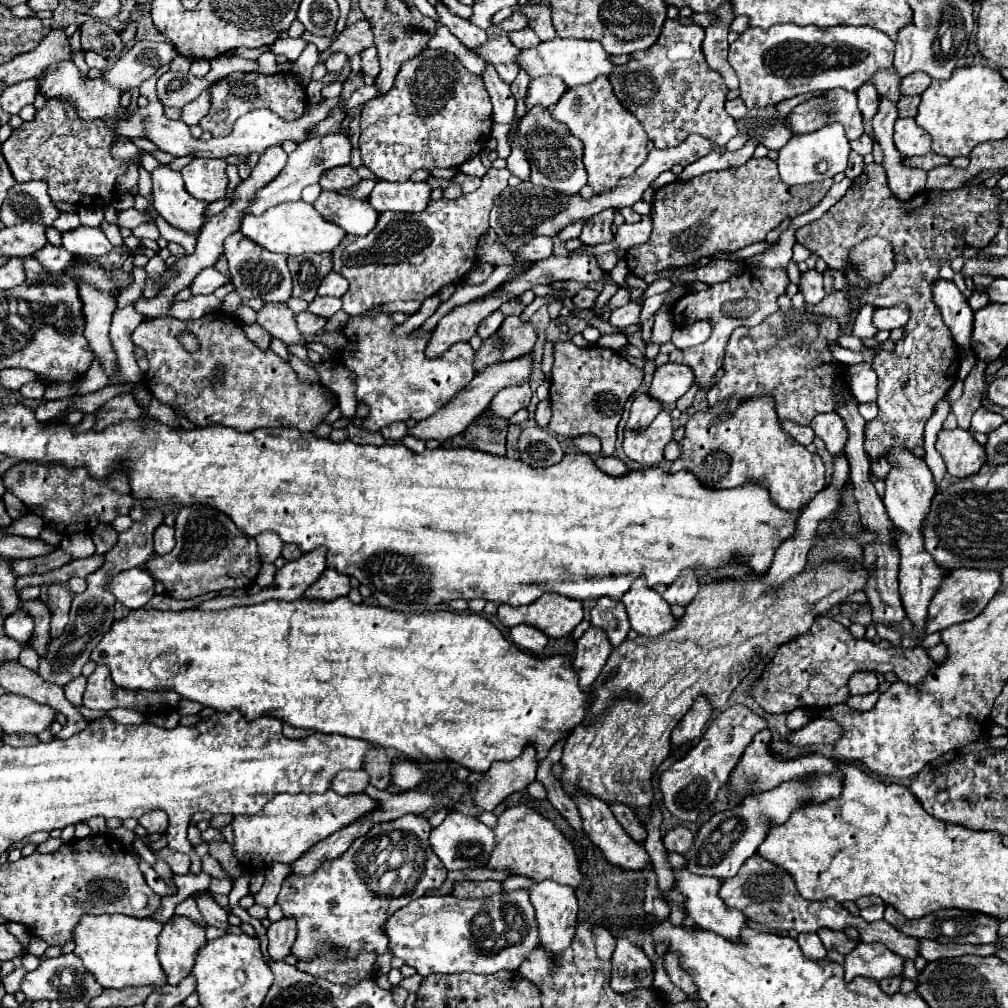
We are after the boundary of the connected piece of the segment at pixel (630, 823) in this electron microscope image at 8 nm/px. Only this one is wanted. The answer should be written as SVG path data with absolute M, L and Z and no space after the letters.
M609 804L611 812L615 814L615 818L619 820L619 824L625 828L625 832L639 844L645 842L647 838L647 830L641 826L641 820L635 816L635 812L631 808L625 808L623 804Z

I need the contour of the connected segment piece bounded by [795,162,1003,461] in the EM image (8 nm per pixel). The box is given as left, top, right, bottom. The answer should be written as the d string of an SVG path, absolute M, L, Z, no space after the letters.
M867 164L863 174L869 178L861 186L855 186L853 182L847 194L829 212L807 226L801 226L795 232L795 238L807 250L821 256L829 268L845 270L849 282L859 282L857 272L845 264L853 244L859 244L869 236L885 236L893 244L897 256L895 270L869 290L857 288L863 304L883 308L907 302L911 308L903 340L897 342L893 352L879 352L873 360L873 368L879 376L879 414L865 426L864 448L870 461L885 455L895 444L909 448L915 456L923 456L925 422L931 418L935 404L953 386L959 370L959 350L933 302L931 286L939 280L941 264L961 256L965 246L981 250L993 242L1001 226L1001 188L977 184L959 190L925 190L913 196L913 200L903 202L889 190L881 164Z

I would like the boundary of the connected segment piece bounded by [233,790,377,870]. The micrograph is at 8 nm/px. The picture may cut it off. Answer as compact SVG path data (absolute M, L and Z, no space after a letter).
M333 790L325 794L277 794L253 816L235 816L235 852L241 866L247 870L265 870L275 862L289 864L307 852L317 840L331 836L333 832L357 822L359 818L377 810L377 800L365 792L341 796Z

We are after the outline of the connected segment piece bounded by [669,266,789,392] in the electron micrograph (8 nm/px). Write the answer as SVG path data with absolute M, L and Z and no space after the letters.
M751 266L741 276L735 276L727 282L713 284L709 290L685 294L673 306L675 322L677 324L691 324L695 320L709 320L713 326L713 332L705 344L699 344L695 348L687 348L687 350L671 352L669 354L671 362L681 362L681 364L691 366L695 372L695 382L699 382L701 390L707 392L713 386L711 380L713 380L715 372L723 366L725 348L727 348L727 342L729 342L733 330L739 326L753 328L757 324L761 324L769 314L777 312L779 310L777 298L785 292L787 284L789 284L789 278L787 278L787 272L783 268L771 270L771 268L763 268L763 266Z

